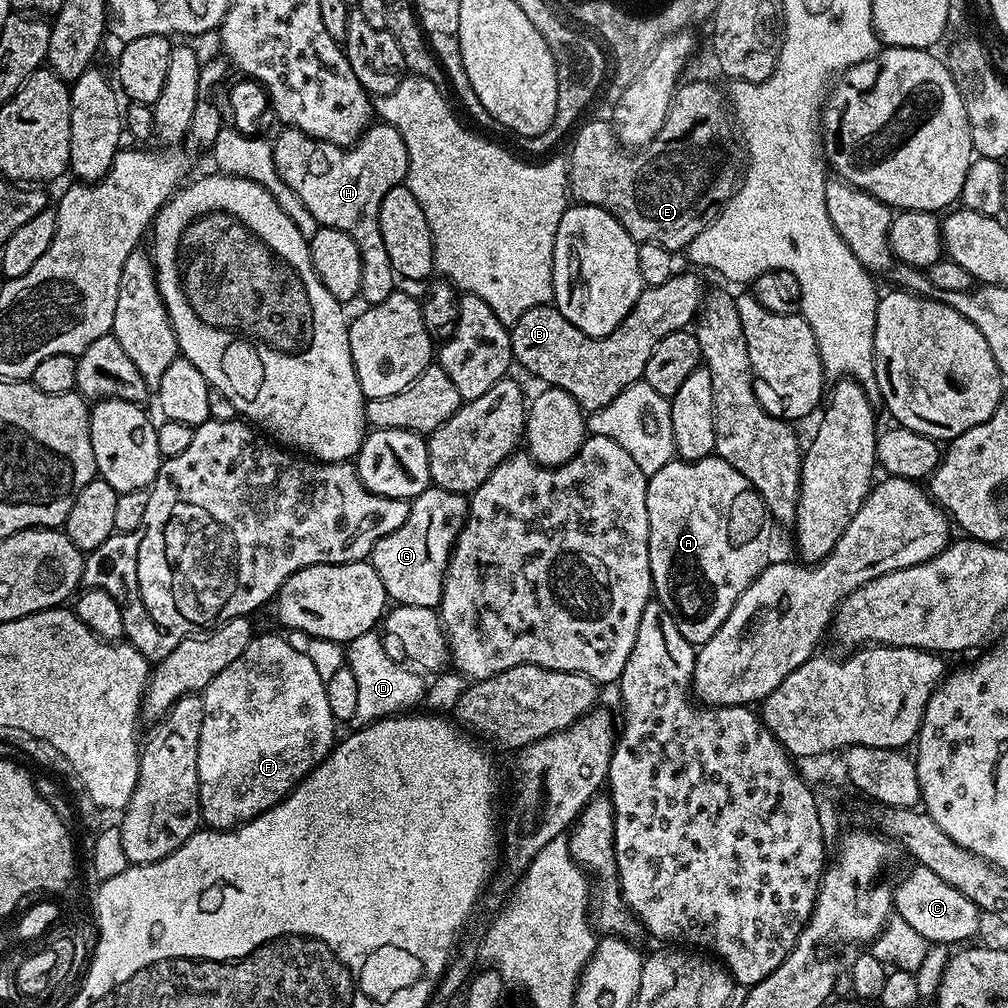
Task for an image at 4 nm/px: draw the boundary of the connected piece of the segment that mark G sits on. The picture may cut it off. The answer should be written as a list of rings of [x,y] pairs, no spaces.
[[[430,486],[409,503],[406,522],[372,547],[370,562],[382,578],[389,601],[406,606],[436,608],[444,589],[444,571],[452,557],[456,539],[468,519],[469,497],[463,492]]]

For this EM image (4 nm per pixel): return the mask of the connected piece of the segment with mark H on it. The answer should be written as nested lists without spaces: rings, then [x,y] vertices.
[[[383,122],[373,123],[360,136],[359,140],[351,148],[340,148],[336,144],[328,144],[324,140],[316,140],[313,136],[307,136],[296,128],[285,127],[280,137],[275,137],[272,149],[274,150],[274,166],[278,168],[278,174],[298,198],[302,198],[302,206],[314,214],[321,226],[325,228],[337,228],[350,238],[358,246],[362,254],[362,286],[360,296],[365,305],[386,302],[386,298],[397,287],[398,277],[390,266],[390,254],[386,254],[386,242],[382,242],[382,230],[380,229],[380,207],[382,198],[390,194],[390,190],[401,187],[408,179],[408,151],[402,134],[394,126]]]

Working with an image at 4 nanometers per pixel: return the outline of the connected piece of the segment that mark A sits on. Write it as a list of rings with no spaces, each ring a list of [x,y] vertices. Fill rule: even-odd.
[[[710,455],[701,460],[681,460],[673,458],[668,464],[662,466],[654,475],[648,477],[648,489],[646,490],[646,514],[650,522],[650,534],[648,535],[648,549],[650,550],[650,574],[652,575],[652,591],[655,599],[659,600],[661,606],[674,618],[682,638],[686,638],[693,646],[705,644],[712,635],[726,622],[726,614],[730,614],[732,603],[738,596],[754,582],[754,578],[769,563],[768,543],[772,540],[773,521],[764,500],[756,492],[756,487],[751,484],[730,462],[726,462],[718,455]]]

